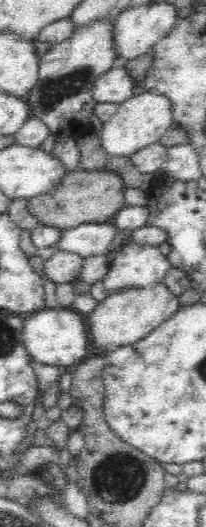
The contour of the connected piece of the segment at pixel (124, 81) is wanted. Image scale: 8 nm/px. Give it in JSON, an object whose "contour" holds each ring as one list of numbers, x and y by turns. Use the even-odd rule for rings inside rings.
{"contour":[[116,64,94,82,92,95,97,104,112,102,120,105,133,96,133,88,128,72]]}

